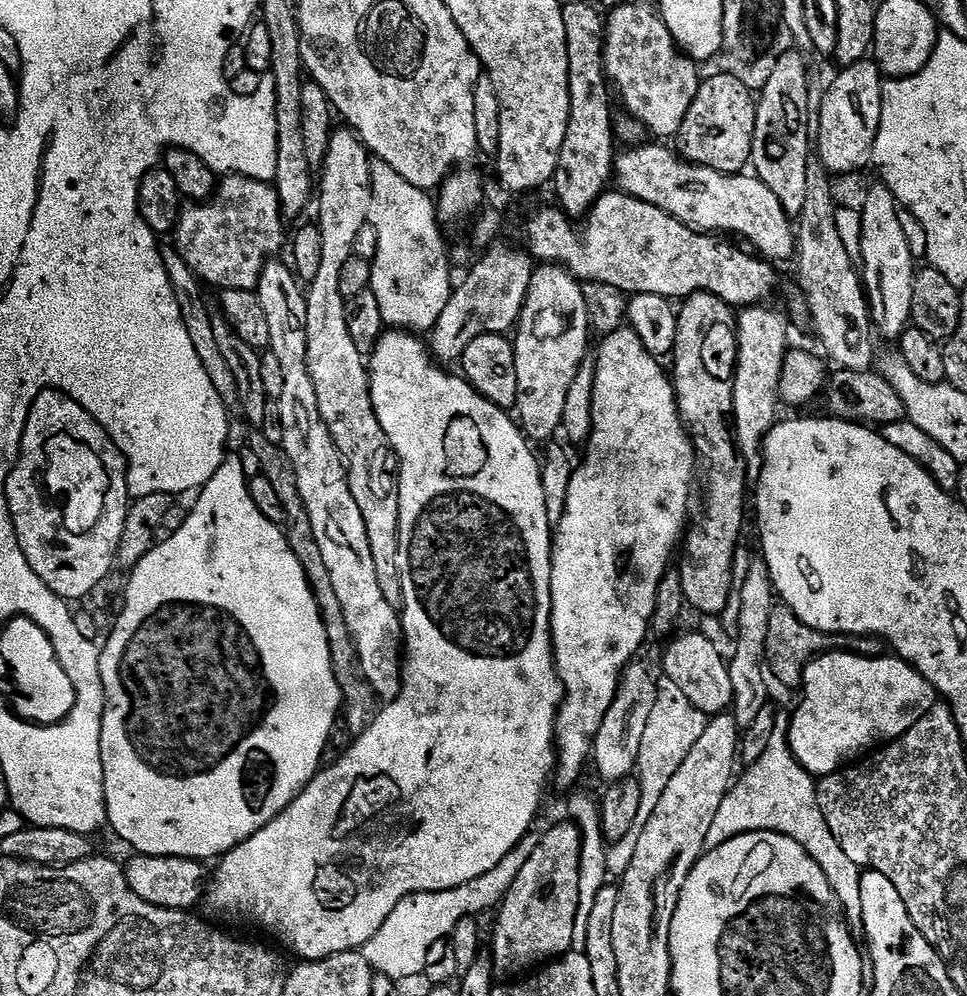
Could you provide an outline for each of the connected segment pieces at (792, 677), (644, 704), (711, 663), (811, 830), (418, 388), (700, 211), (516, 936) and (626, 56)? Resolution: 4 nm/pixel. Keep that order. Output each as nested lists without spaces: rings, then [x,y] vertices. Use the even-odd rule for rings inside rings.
[[[776,606],[769,615],[769,630],[766,633],[766,668],[780,684],[792,688],[801,683],[806,666],[825,652],[853,652],[859,656],[886,656],[890,649],[888,643],[878,636],[835,636],[832,632],[814,630],[806,626],[790,609]]]
[[[633,662],[624,669],[620,678],[618,694],[602,722],[594,741],[594,768],[600,771],[600,776],[605,782],[615,782],[631,777],[637,771],[642,750],[642,734],[646,734],[646,722],[650,722],[650,710],[654,710],[656,701],[657,677],[652,677],[652,672],[641,662]]]
[[[688,632],[680,636],[664,652],[663,675],[670,682],[698,706],[704,715],[711,718],[727,713],[733,707],[733,695],[730,674],[728,673],[729,661],[726,656],[716,649],[716,644],[708,636],[700,632]]]
[[[777,722],[770,737],[770,746],[766,746],[766,754],[762,754],[758,762],[747,765],[743,772],[729,788],[722,806],[718,806],[718,815],[710,825],[707,847],[717,848],[730,842],[730,838],[747,832],[777,832],[786,838],[794,838],[794,842],[798,842],[798,846],[802,846],[802,850],[822,866],[822,874],[826,874],[840,907],[844,909],[844,919],[852,935],[863,937],[862,870],[850,862],[846,850],[838,846],[838,838],[834,838],[830,826],[826,826],[826,818],[816,797],[817,781],[788,749],[787,723]]]
[[[388,330],[388,331],[385,331],[385,333],[384,333],[384,335],[383,335],[383,336],[381,336],[381,337],[380,337],[380,341],[379,341],[379,342],[378,342],[378,346],[377,346],[377,347],[376,347],[376,348],[375,348],[375,349],[374,349],[374,350],[373,350],[373,352],[372,352],[372,354],[371,354],[371,357],[370,357],[370,383],[371,383],[371,386],[372,386],[372,405],[373,405],[373,406],[374,406],[374,414],[378,414],[378,422],[382,422],[382,430],[386,430],[386,438],[387,438],[387,439],[388,439],[388,441],[390,441],[390,442],[391,442],[391,444],[392,444],[392,449],[394,449],[394,451],[396,451],[396,456],[397,456],[397,457],[398,457],[398,458],[399,458],[399,460],[400,460],[400,545],[399,545],[399,546],[398,546],[398,570],[402,570],[402,590],[403,590],[403,591],[404,591],[404,607],[403,607],[403,609],[402,609],[402,623],[403,623],[403,626],[404,626],[404,635],[403,635],[403,637],[402,637],[402,644],[403,644],[403,647],[404,647],[404,648],[405,648],[405,649],[406,649],[406,659],[405,659],[405,660],[404,660],[404,661],[403,661],[403,664],[402,664],[402,667],[403,667],[403,670],[404,670],[404,684],[403,684],[403,685],[402,685],[402,686],[401,686],[401,688],[400,688],[400,693],[399,693],[399,694],[398,694],[398,698],[397,698],[397,699],[396,699],[396,700],[393,700],[393,701],[391,701],[391,702],[388,702],[388,703],[385,703],[385,704],[384,704],[384,705],[383,705],[383,707],[381,707],[381,709],[380,709],[380,713],[378,713],[378,714],[377,714],[377,715],[376,715],[376,717],[375,717],[375,718],[374,718],[374,722],[373,722],[373,723],[372,723],[372,724],[371,724],[371,725],[370,725],[370,726],[369,726],[369,728],[368,728],[368,729],[367,729],[367,730],[365,730],[365,732],[362,732],[362,733],[359,733],[359,735],[357,735],[357,736],[356,736],[356,737],[355,737],[355,739],[353,739],[353,742],[352,742],[352,744],[351,744],[351,745],[350,745],[350,747],[349,747],[349,750],[348,750],[348,752],[346,752],[346,753],[345,753],[345,754],[344,754],[344,755],[342,755],[342,758],[339,758],[339,759],[338,759],[338,762],[336,762],[336,763],[335,763],[335,764],[334,764],[334,765],[330,765],[330,766],[328,766],[328,767],[321,767],[321,769],[320,769],[320,771],[319,771],[319,772],[317,772],[317,774],[316,774],[316,777],[315,777],[315,778],[314,778],[314,779],[313,779],[313,780],[312,780],[312,781],[310,781],[310,782],[309,782],[309,783],[308,783],[308,785],[306,785],[306,787],[305,787],[305,788],[303,788],[303,790],[302,790],[302,791],[301,791],[301,792],[299,792],[299,793],[298,793],[298,795],[296,795],[296,796],[295,796],[295,798],[294,798],[294,799],[292,799],[292,801],[291,801],[291,802],[290,802],[290,806],[286,806],[286,810],[282,810],[282,811],[281,811],[281,812],[279,812],[279,813],[278,813],[278,815],[276,815],[276,816],[275,816],[275,818],[273,818],[273,819],[272,819],[272,821],[270,821],[270,823],[268,823],[268,824],[267,824],[267,825],[266,825],[266,826],[262,826],[262,830],[258,830],[258,831],[257,831],[257,832],[256,832],[256,833],[255,833],[255,834],[253,834],[253,836],[251,836],[251,837],[250,837],[250,839],[248,839],[248,840],[247,840],[247,841],[246,841],[246,842],[242,842],[242,843],[241,843],[241,844],[239,844],[239,846],[237,846],[237,848],[231,848],[231,850],[229,850],[229,851],[228,851],[228,852],[226,852],[226,853],[224,853],[224,855],[223,855],[223,857],[222,857],[222,859],[221,859],[221,860],[220,860],[220,861],[219,861],[219,864],[220,864],[220,863],[221,863],[221,864],[220,864],[220,869],[218,869],[218,870],[217,870],[217,872],[216,872],[216,881],[214,881],[214,882],[213,882],[213,884],[212,884],[212,881],[211,881],[211,884],[210,884],[210,887],[209,887],[209,888],[208,888],[208,889],[207,889],[207,892],[206,892],[206,900],[209,900],[209,902],[210,902],[210,903],[212,903],[212,908],[213,908],[213,910],[214,910],[214,911],[216,911],[216,912],[225,912],[225,914],[226,914],[226,915],[228,915],[228,916],[241,916],[241,918],[242,918],[242,919],[244,919],[244,920],[248,920],[248,919],[252,919],[252,920],[257,920],[257,922],[258,922],[258,923],[260,923],[260,924],[261,924],[261,926],[262,926],[262,927],[264,927],[264,928],[265,928],[265,930],[266,930],[266,931],[268,931],[268,932],[273,932],[273,934],[274,934],[274,935],[276,935],[276,936],[277,936],[277,938],[278,938],[278,939],[280,939],[280,940],[281,940],[281,942],[282,942],[282,943],[284,943],[284,944],[285,944],[285,946],[286,946],[286,947],[288,947],[288,948],[289,948],[289,950],[290,950],[290,951],[292,951],[292,952],[297,952],[297,954],[298,954],[298,955],[300,955],[300,957],[299,957],[299,959],[300,959],[300,960],[301,960],[301,961],[306,961],[306,960],[321,960],[321,959],[322,959],[322,958],[326,958],[326,957],[327,957],[327,956],[333,956],[333,955],[334,955],[334,954],[338,954],[338,953],[339,953],[339,952],[355,952],[355,951],[357,951],[357,950],[360,950],[360,949],[363,949],[363,947],[364,947],[364,944],[365,944],[365,943],[367,943],[367,941],[368,941],[368,940],[370,940],[370,939],[372,939],[372,938],[374,938],[374,936],[375,936],[375,935],[376,935],[376,933],[378,933],[378,932],[379,932],[379,928],[380,928],[380,927],[381,927],[381,926],[382,926],[382,925],[383,925],[383,923],[384,923],[384,922],[386,922],[386,920],[387,920],[387,918],[388,918],[388,917],[390,917],[390,914],[391,914],[391,912],[392,912],[392,911],[393,911],[393,910],[394,910],[394,906],[398,906],[398,902],[399,902],[399,901],[400,901],[400,900],[402,900],[402,899],[406,899],[406,898],[407,898],[407,896],[413,896],[413,894],[415,894],[415,893],[416,893],[416,892],[441,892],[441,891],[442,891],[442,890],[450,890],[450,889],[451,889],[451,888],[457,888],[457,887],[458,887],[458,886],[462,886],[462,885],[463,885],[463,884],[469,884],[469,882],[471,882],[471,881],[472,881],[472,880],[477,880],[477,879],[478,879],[478,877],[480,877],[480,876],[486,876],[486,875],[488,875],[488,872],[489,872],[489,871],[490,871],[490,870],[494,870],[494,866],[498,866],[498,862],[502,862],[502,858],[506,858],[506,854],[510,854],[510,850],[514,850],[514,846],[515,846],[515,845],[516,845],[516,844],[519,844],[519,843],[520,843],[520,841],[521,841],[521,840],[523,840],[523,839],[524,839],[524,837],[525,837],[525,836],[527,836],[527,835],[529,835],[529,832],[530,832],[530,829],[531,829],[531,828],[528,828],[528,827],[530,827],[530,826],[531,826],[531,824],[532,824],[532,823],[534,823],[534,822],[535,822],[535,820],[536,820],[536,815],[538,815],[538,814],[539,814],[539,812],[540,812],[540,803],[542,803],[542,802],[543,802],[543,800],[544,800],[544,791],[546,791],[546,790],[547,790],[547,788],[548,788],[548,780],[549,780],[549,784],[550,784],[550,777],[551,777],[551,776],[552,776],[552,775],[553,775],[553,772],[554,772],[554,769],[555,769],[555,767],[556,767],[556,765],[557,765],[557,763],[558,763],[558,757],[557,757],[557,754],[556,754],[556,713],[557,713],[557,712],[559,712],[559,710],[560,710],[560,704],[561,704],[561,702],[563,702],[563,700],[564,700],[564,687],[563,687],[563,686],[562,686],[562,682],[561,682],[561,681],[560,681],[560,675],[558,675],[558,673],[556,673],[556,661],[555,661],[555,659],[554,659],[554,657],[553,657],[553,654],[552,654],[552,587],[551,587],[551,586],[550,586],[550,574],[551,574],[551,573],[552,573],[552,538],[553,538],[553,535],[554,535],[554,525],[552,525],[552,523],[551,523],[551,522],[550,522],[550,518],[549,518],[549,517],[548,517],[548,515],[547,515],[547,514],[546,514],[546,490],[545,490],[545,489],[544,489],[544,487],[543,487],[543,486],[542,486],[542,478],[541,478],[541,477],[540,477],[540,469],[541,469],[541,467],[542,467],[542,464],[541,464],[541,461],[540,461],[540,460],[539,460],[539,459],[538,459],[538,456],[535,456],[535,454],[534,454],[534,453],[532,453],[532,448],[531,448],[531,447],[533,447],[533,445],[532,445],[532,444],[531,444],[531,443],[530,443],[530,440],[529,440],[529,438],[528,438],[528,436],[526,436],[526,435],[525,435],[525,434],[524,434],[524,432],[523,432],[523,431],[522,431],[522,429],[521,429],[521,425],[520,425],[520,424],[519,424],[519,423],[517,423],[517,421],[516,421],[516,420],[515,420],[515,419],[513,419],[513,421],[512,421],[512,420],[511,420],[511,418],[510,418],[510,417],[508,417],[508,416],[511,416],[511,415],[509,415],[509,413],[508,413],[508,412],[507,412],[507,411],[505,411],[505,409],[503,409],[503,408],[499,408],[499,407],[498,407],[498,405],[497,405],[497,404],[495,404],[495,403],[494,403],[494,402],[490,402],[490,401],[489,401],[489,400],[488,400],[488,399],[487,399],[487,398],[486,398],[486,397],[485,397],[485,396],[480,396],[480,395],[478,395],[478,394],[477,394],[477,393],[476,393],[476,392],[475,392],[475,391],[474,391],[474,389],[472,389],[472,385],[471,385],[471,384],[469,384],[469,383],[468,383],[468,381],[467,381],[467,380],[465,380],[465,379],[464,379],[464,377],[463,377],[463,375],[460,375],[460,374],[456,374],[456,376],[451,376],[451,374],[450,374],[450,373],[448,373],[448,372],[451,372],[451,371],[448,371],[448,370],[445,370],[445,369],[444,369],[444,368],[443,368],[443,367],[441,367],[441,365],[440,365],[440,364],[439,364],[439,363],[437,363],[437,361],[436,361],[436,360],[435,360],[435,359],[434,359],[434,357],[433,357],[433,355],[432,355],[432,353],[431,353],[431,351],[430,351],[430,348],[429,348],[429,345],[428,345],[428,344],[427,344],[427,343],[425,343],[425,341],[424,341],[424,344],[423,344],[423,342],[422,342],[422,341],[420,341],[420,340],[423,340],[423,339],[421,339],[421,337],[420,337],[420,336],[419,336],[419,335],[416,335],[416,334],[413,334],[413,333],[412,333],[412,332],[411,332],[411,331],[408,331],[408,330]]]
[[[645,143],[643,146],[632,146],[617,155],[614,165],[614,180],[619,191],[624,192],[627,196],[638,198],[650,206],[658,206],[658,210],[678,218],[678,222],[701,232],[709,234],[733,232],[734,235],[749,240],[753,244],[751,247],[769,261],[777,262],[776,260],[788,259],[791,261],[797,255],[797,229],[794,227],[793,217],[788,216],[786,210],[782,210],[782,202],[778,202],[778,198],[771,192],[770,186],[766,186],[752,174],[729,174],[703,168],[701,164],[690,164],[677,155],[673,149],[672,153],[670,149],[663,148],[660,145],[663,143],[652,143],[656,144]]]
[[[575,823],[556,824],[548,833],[540,836],[534,854],[526,858],[526,866],[518,870],[514,886],[504,896],[504,903],[499,905],[496,916],[496,929],[492,932],[492,967],[501,977],[512,978],[515,972],[527,973],[545,962],[551,962],[569,951],[573,941],[575,918],[579,904],[579,862],[582,858],[582,836]]]
[[[642,2],[638,6],[618,6],[607,13],[604,70],[619,103],[624,103],[623,111],[651,135],[653,132],[653,137],[675,137],[679,133],[702,83],[696,68],[697,61],[677,48],[676,39],[655,7],[647,8]]]

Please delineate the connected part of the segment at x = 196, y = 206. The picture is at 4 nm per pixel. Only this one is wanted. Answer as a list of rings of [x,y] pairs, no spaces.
[[[228,174],[211,198],[188,202],[181,208],[174,247],[205,285],[255,292],[268,261],[279,257],[283,248],[285,251],[284,223],[280,199],[269,181]]]

